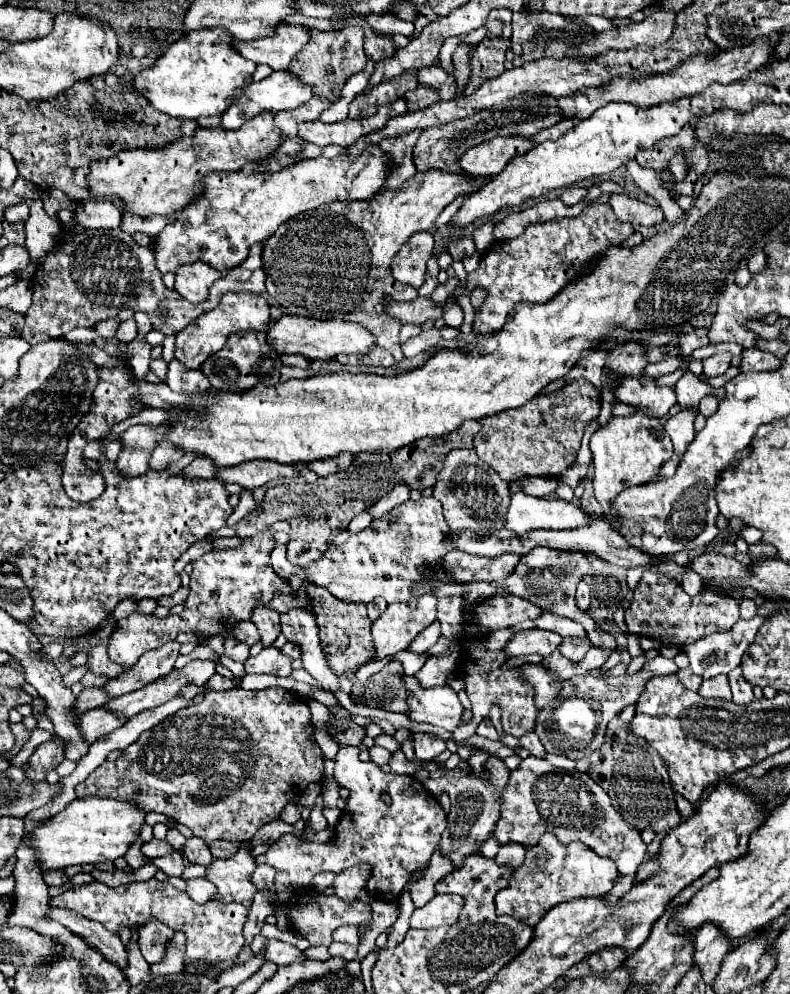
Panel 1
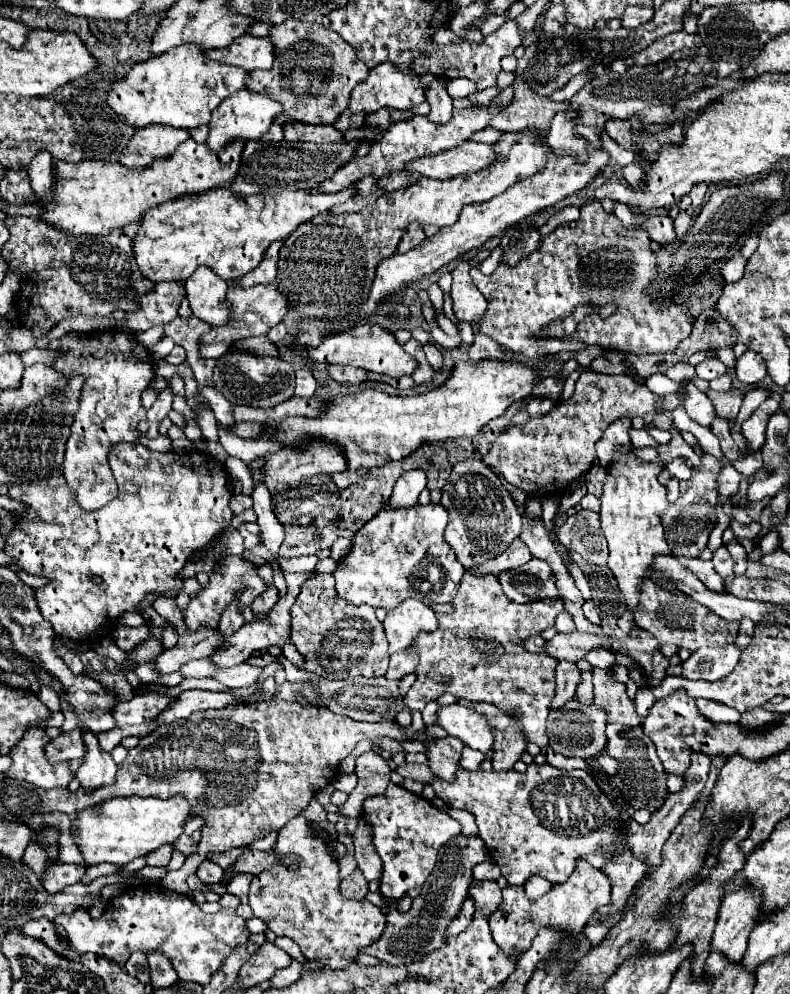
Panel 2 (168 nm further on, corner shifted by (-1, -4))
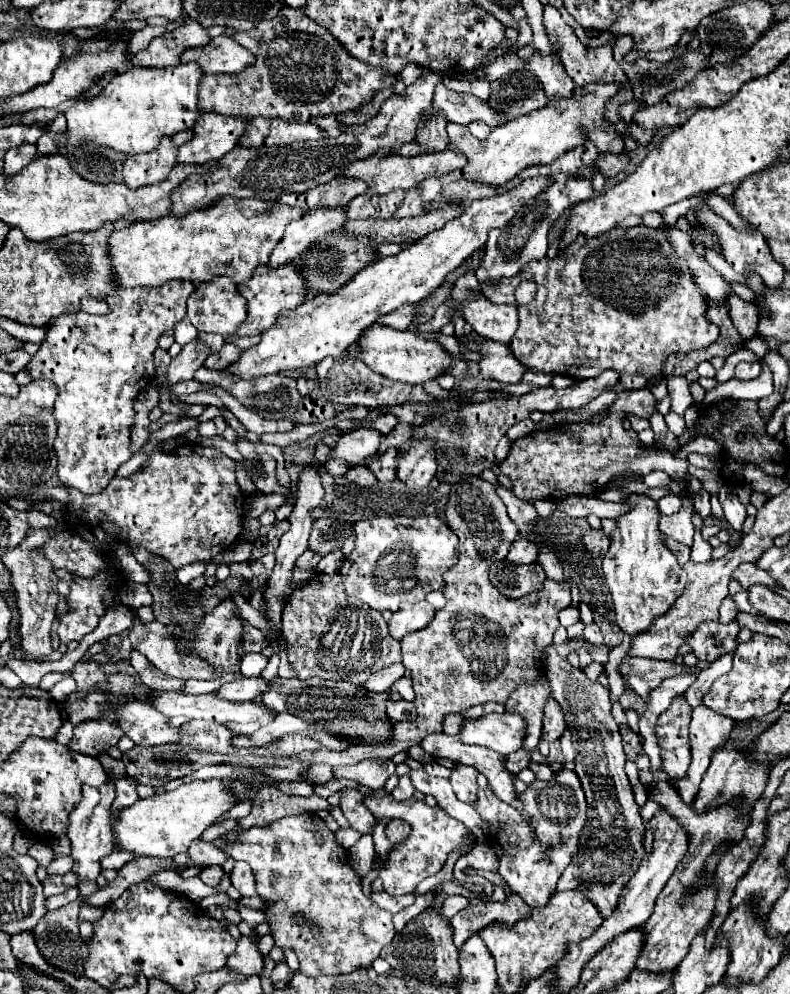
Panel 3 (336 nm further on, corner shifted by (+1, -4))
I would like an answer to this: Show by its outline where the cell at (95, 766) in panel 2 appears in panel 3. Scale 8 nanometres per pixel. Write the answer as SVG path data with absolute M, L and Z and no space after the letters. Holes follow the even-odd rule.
M108 781L100 787L82 785L82 799L70 813L68 839L70 839L72 857L74 857L72 871L80 877L80 881L96 881L98 873L102 871L100 859L114 851L114 837L112 837L112 827L110 827L110 823L112 823L110 813L112 813L114 799L116 799L116 787L112 781Z

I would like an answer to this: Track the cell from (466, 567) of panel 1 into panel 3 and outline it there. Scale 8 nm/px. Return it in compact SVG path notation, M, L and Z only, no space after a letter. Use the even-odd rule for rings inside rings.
M516 539L510 545L510 551L508 551L508 555L504 559L508 563L512 563L512 565L528 565L528 563L534 563L536 557L538 557L538 551L536 551L536 547L530 541Z

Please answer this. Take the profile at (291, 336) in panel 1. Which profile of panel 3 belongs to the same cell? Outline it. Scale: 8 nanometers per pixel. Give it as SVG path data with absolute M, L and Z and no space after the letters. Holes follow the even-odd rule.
M378 323L370 325L358 337L358 351L354 353L354 357L366 363L378 375L388 377L388 371L396 371L396 379L410 385L422 385L424 381L440 375L450 365L448 351L444 351L444 347L438 341L422 339L414 335L414 331L396 331Z

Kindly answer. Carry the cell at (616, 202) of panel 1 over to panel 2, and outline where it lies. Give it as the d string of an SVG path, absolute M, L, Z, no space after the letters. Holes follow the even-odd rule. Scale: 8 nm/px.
M658 215L658 217L650 217L642 223L642 227L648 231L650 239L656 241L658 245L668 245L676 241L676 233L674 233L674 225L672 219L666 215Z

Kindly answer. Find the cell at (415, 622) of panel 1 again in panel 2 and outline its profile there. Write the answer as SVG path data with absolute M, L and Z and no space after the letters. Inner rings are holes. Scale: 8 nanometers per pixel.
M406 599L396 609L388 611L384 631L390 641L390 653L408 649L420 631L434 631L434 611L418 599Z

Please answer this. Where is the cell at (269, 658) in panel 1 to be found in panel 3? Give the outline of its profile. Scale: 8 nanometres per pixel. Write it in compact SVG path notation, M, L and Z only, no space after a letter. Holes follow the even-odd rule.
M134 621L134 627L130 629L130 643L136 651L144 653L152 665L156 665L166 675L178 677L178 679L218 679L214 667L208 663L202 663L202 659L186 659L186 655L178 655L174 651L174 641L168 639L166 629L162 623L152 621L150 625Z

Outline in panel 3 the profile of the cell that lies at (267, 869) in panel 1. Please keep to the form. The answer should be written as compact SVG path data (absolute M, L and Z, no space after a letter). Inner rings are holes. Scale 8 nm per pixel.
M304 813L296 817L278 819L270 827L254 827L242 831L238 839L224 847L224 841L214 841L236 861L246 861L256 877L256 891L266 901L262 913L270 925L270 935L276 941L276 947L290 947L296 951L300 961L300 971L306 975L338 975L352 973L370 963L380 955L380 949L394 939L392 915L380 909L370 897L362 893L362 879L348 863L346 849L336 843L334 833L316 813ZM296 915L304 915L306 921L298 921Z

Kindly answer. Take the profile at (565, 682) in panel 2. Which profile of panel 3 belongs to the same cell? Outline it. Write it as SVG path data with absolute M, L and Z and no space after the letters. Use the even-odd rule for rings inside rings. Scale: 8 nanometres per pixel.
M550 695L548 701L546 701L546 707L544 707L544 729L542 729L542 737L546 741L556 741L556 739L562 737L564 727L566 727L566 721L564 721L564 715L562 715L562 707Z

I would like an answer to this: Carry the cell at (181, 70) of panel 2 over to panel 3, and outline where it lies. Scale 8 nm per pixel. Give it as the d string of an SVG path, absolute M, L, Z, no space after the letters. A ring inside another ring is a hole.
M180 63L166 69L130 67L116 75L98 97L66 111L68 145L84 147L86 143L98 143L124 155L152 151L162 135L176 135L196 123L200 115L198 87L202 77L204 71L198 63Z

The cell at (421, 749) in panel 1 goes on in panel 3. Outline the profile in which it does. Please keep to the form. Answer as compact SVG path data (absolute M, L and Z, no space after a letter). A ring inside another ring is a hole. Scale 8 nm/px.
M454 763L452 775L448 781L452 783L452 789L460 801L472 803L476 799L476 789L478 789L476 777L478 777L478 769L462 763Z

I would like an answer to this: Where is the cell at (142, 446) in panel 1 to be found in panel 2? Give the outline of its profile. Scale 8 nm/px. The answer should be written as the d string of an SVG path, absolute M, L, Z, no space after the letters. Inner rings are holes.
M170 385L158 391L158 397L156 397L152 409L148 409L150 429L148 429L146 435L152 435L152 437L158 435L158 425L160 425L160 421L170 413L170 409L172 409L172 401L174 401L174 393L172 393L172 387L170 387Z

